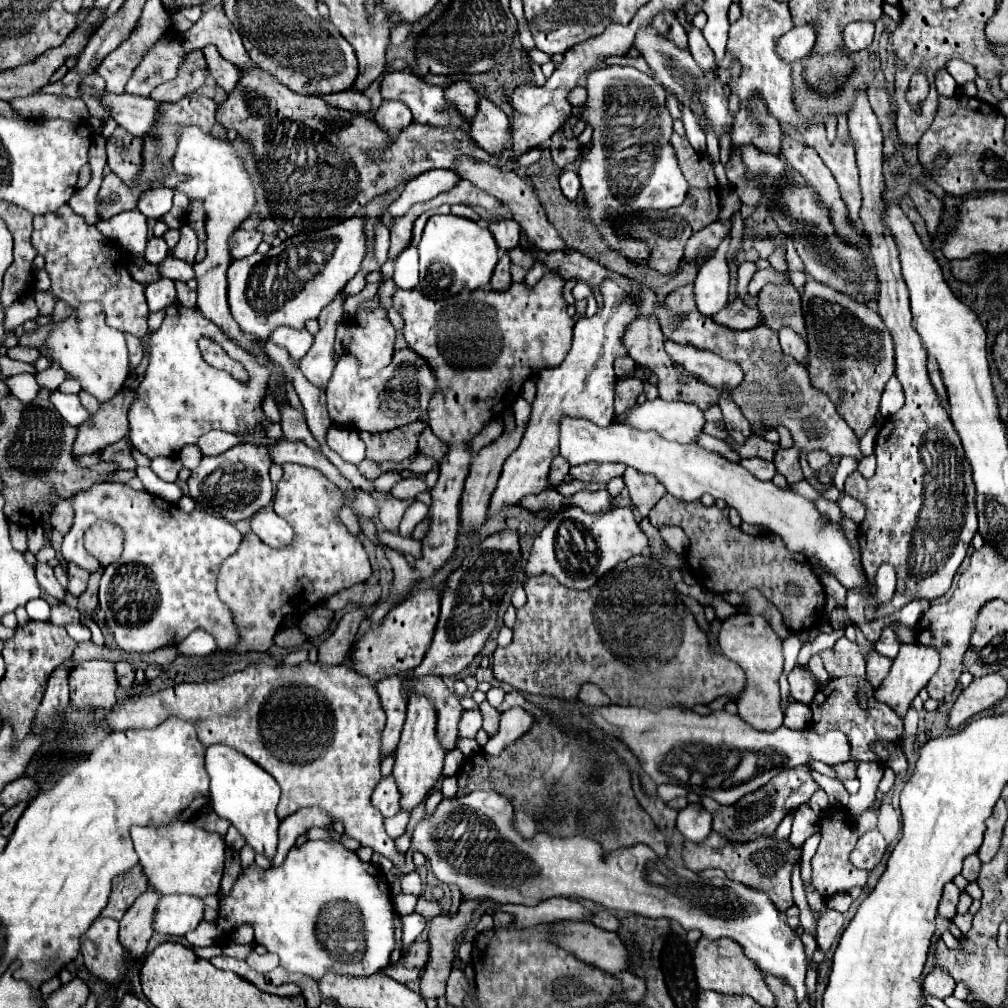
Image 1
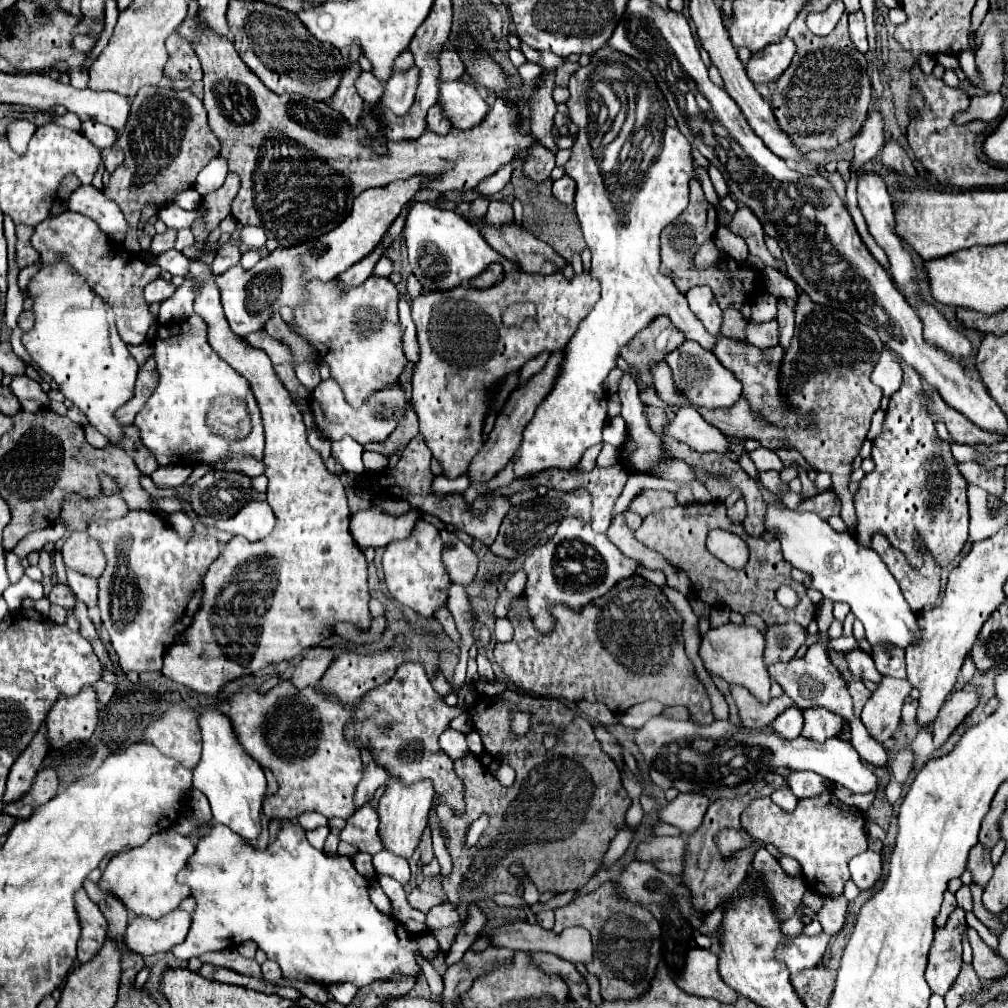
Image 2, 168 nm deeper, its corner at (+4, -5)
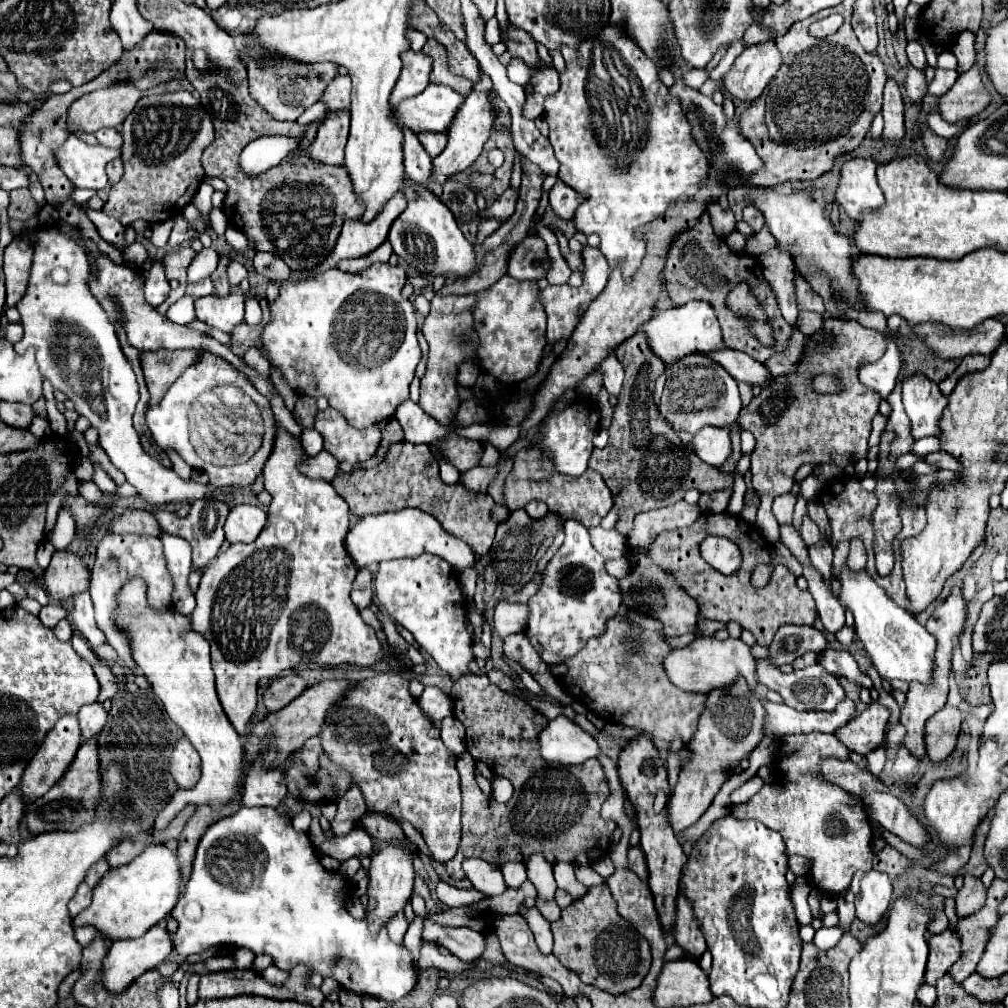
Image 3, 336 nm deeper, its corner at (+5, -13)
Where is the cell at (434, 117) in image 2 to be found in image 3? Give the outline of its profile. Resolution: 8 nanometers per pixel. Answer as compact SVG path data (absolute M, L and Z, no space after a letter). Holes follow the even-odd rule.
M421 131L421 133L419 133L419 141L421 141L421 145L427 149L427 153L429 153L431 157L437 157L437 155L445 149L445 145L447 145L447 135Z

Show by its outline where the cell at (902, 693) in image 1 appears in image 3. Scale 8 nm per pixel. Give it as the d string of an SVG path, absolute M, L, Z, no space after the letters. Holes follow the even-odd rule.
M873 701L863 713L853 717L845 727L835 731L835 737L843 741L843 745L855 753L867 755L875 751L885 741L885 727L889 723L891 711Z

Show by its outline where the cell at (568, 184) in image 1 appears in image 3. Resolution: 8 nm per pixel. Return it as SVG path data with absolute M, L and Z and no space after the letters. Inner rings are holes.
M557 181L549 191L549 205L563 219L571 219L575 215L579 201L583 201L583 197L579 197L579 193L575 193L575 189L565 185L563 181Z

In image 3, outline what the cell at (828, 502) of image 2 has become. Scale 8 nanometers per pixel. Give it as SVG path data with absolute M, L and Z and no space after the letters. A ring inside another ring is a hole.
M805 515L801 521L801 537L807 543L807 547L819 543L819 527L815 525L815 521L809 515Z

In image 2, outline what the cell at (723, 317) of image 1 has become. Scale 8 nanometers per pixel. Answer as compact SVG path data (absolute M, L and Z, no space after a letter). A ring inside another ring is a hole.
M772 319L768 323L762 323L762 325L754 325L754 323L748 323L746 327L746 339L748 343L760 347L760 349L768 349L768 347L776 347L778 345L778 323Z

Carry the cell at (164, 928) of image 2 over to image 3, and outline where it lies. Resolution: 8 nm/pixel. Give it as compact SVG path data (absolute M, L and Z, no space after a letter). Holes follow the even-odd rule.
M163 925L151 927L145 935L137 937L137 939L119 939L119 941L113 941L107 957L103 959L103 967L101 967L103 969L103 985L111 993L121 993L123 989L127 989L127 983L135 981L145 971L157 967L161 961L165 961L171 955L171 951L173 951L171 933Z

